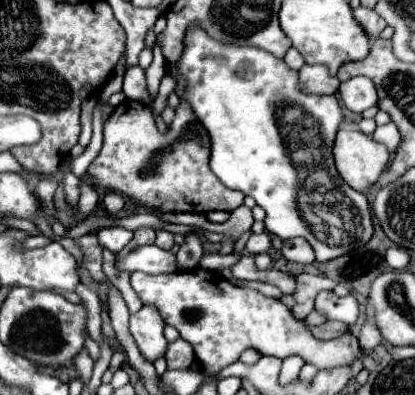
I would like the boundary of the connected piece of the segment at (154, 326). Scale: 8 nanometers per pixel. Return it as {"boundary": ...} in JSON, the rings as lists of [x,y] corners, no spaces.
{"boundary":[[[142,305],[138,313],[130,315],[130,333],[150,363],[166,353],[168,341],[164,339],[164,321],[156,305]]]}

